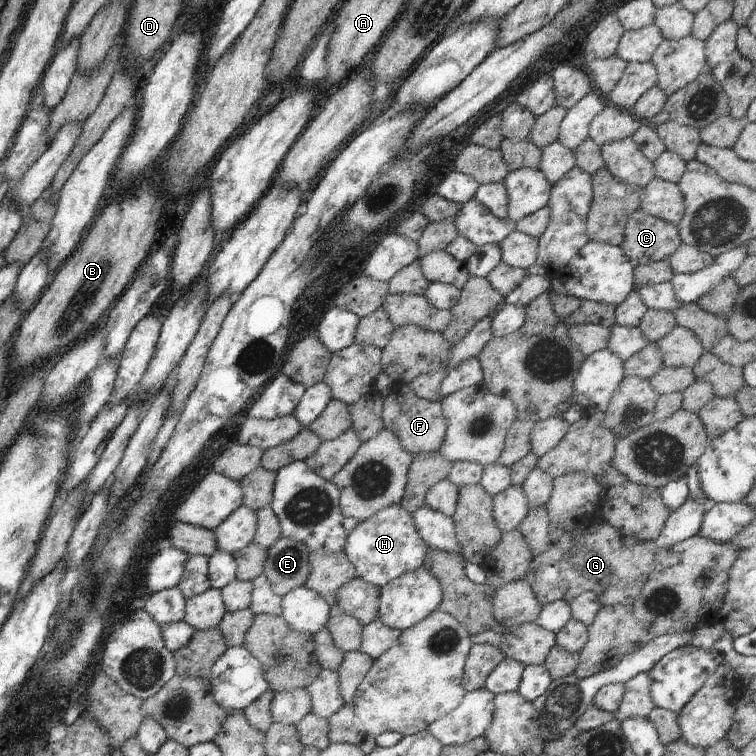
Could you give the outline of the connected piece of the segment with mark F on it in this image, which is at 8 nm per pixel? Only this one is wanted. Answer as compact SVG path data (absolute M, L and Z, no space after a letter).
M404 385L384 398L383 422L385 429L396 436L402 449L412 456L440 451L447 432L441 404L438 401L420 399Z

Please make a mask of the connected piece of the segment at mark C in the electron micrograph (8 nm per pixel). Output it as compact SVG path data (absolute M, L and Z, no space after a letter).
M641 209L636 210L628 218L625 229L625 238L620 246L624 255L634 267L649 264L652 261L669 259L681 246L682 240L676 225L652 217Z

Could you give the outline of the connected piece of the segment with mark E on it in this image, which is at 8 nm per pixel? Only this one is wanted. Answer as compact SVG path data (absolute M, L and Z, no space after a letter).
M283 537L267 550L264 575L276 596L282 598L305 585L311 570L311 554L303 543Z

